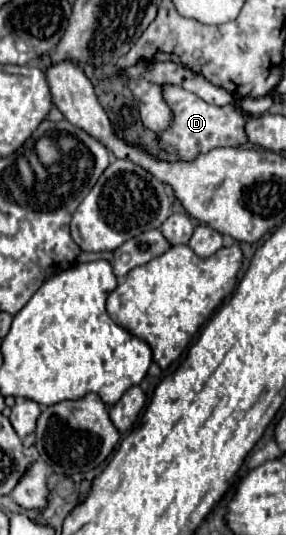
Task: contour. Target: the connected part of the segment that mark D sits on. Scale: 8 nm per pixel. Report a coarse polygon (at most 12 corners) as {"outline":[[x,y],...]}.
{"outline":[[165,85],[173,125],[159,145],[191,161],[247,143],[235,103],[217,107]]}

